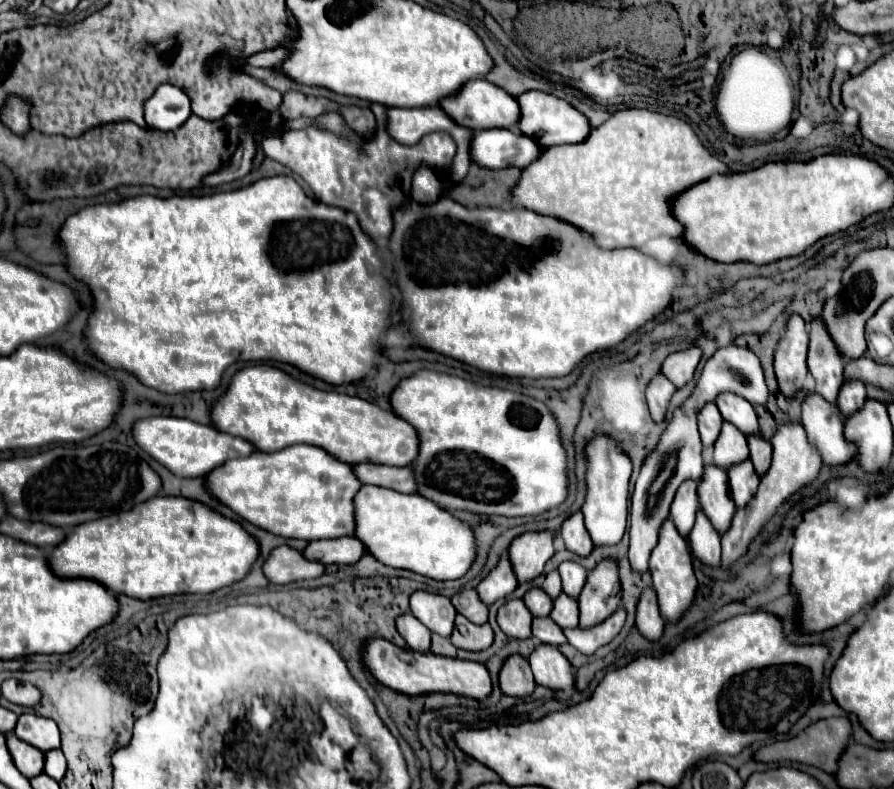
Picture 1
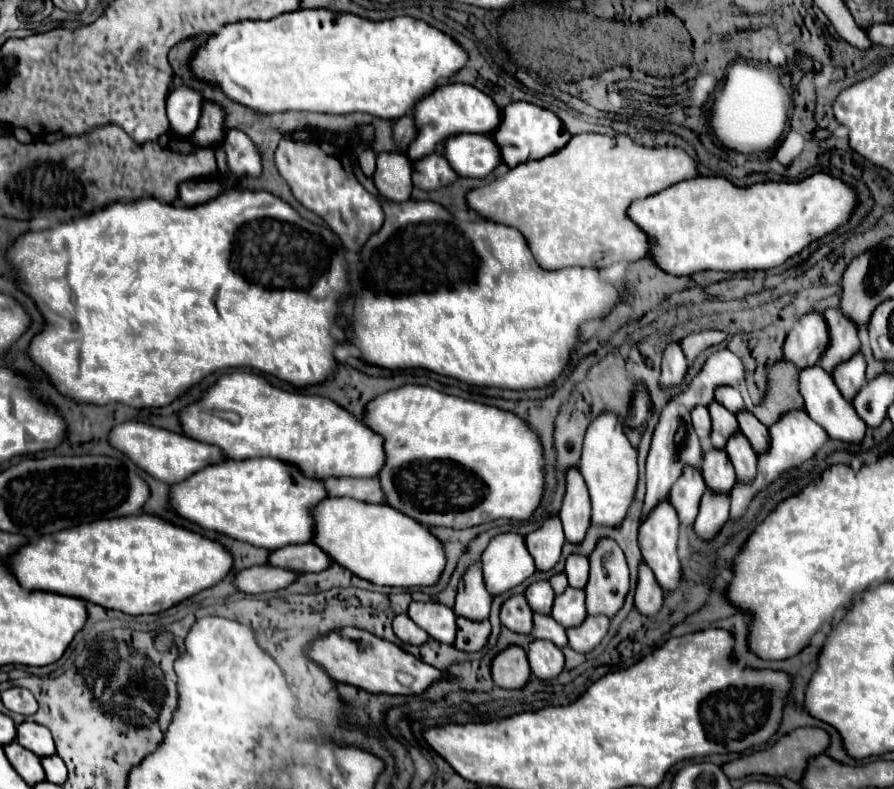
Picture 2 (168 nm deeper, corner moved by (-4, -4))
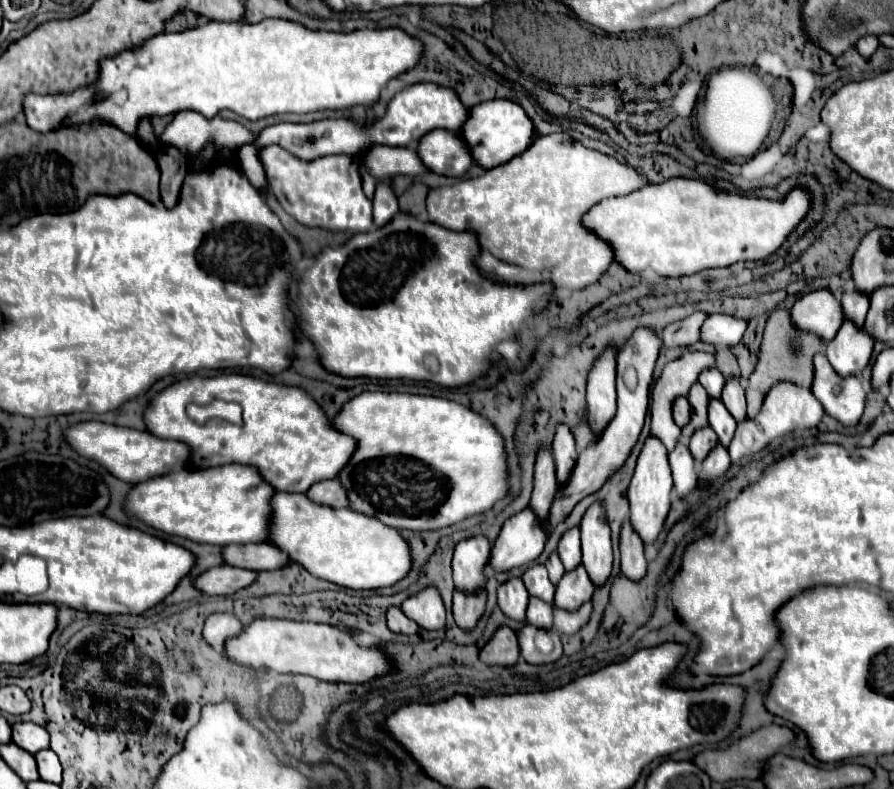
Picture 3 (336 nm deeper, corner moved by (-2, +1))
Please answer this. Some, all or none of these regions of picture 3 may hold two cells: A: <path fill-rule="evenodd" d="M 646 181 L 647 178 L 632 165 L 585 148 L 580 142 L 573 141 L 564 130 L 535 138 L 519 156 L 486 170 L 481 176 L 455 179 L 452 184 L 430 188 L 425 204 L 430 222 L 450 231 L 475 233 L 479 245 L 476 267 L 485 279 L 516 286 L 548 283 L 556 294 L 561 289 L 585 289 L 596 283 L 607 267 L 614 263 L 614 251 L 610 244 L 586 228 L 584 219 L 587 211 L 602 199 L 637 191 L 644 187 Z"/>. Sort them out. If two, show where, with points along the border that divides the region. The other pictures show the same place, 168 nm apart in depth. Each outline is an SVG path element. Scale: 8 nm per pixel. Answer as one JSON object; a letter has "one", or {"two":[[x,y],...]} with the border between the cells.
{"A":"one"}

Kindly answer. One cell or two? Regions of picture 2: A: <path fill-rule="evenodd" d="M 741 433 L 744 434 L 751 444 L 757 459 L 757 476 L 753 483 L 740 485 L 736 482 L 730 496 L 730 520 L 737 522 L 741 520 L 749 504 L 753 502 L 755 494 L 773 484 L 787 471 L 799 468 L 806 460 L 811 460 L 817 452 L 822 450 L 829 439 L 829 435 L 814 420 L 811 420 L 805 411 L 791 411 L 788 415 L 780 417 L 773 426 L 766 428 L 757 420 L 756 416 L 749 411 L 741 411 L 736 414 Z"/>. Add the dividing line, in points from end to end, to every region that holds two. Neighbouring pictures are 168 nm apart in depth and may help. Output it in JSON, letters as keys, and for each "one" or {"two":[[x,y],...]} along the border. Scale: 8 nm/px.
{"A":{"two":[[768,428],[768,447],[758,457]]}}

